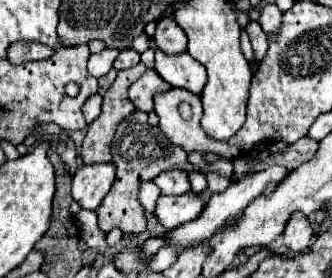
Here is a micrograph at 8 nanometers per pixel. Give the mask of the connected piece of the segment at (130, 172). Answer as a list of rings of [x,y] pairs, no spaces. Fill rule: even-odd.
[[[135,111],[117,127],[111,153],[113,153],[113,163],[117,169],[117,179],[115,179],[111,191],[105,195],[103,203],[95,209],[97,225],[103,233],[109,233],[111,229],[117,227],[123,233],[137,237],[147,229],[147,215],[145,215],[145,209],[137,197],[139,185],[143,181],[153,181],[159,173],[171,171],[171,169],[179,169],[179,171],[187,171],[187,173],[201,171],[201,167],[187,161],[185,149],[179,145],[173,145],[159,127],[145,125],[143,111]]]

